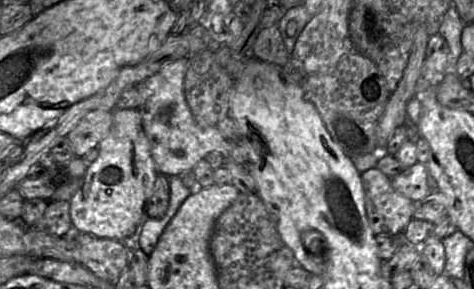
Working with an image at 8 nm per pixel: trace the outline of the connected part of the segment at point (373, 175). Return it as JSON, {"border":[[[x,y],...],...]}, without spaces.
{"border":[[[377,168],[361,174],[367,218],[375,235],[399,236],[413,218],[414,201],[399,193],[391,184],[391,178]]]}

